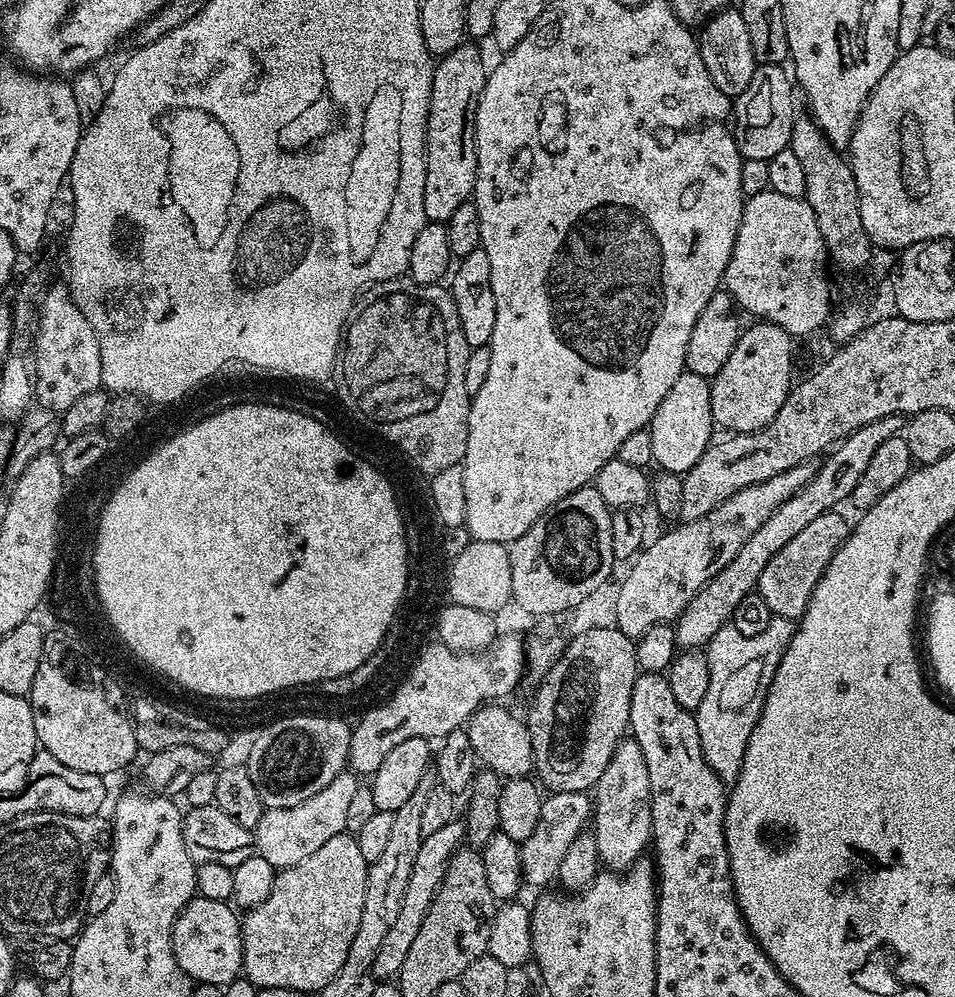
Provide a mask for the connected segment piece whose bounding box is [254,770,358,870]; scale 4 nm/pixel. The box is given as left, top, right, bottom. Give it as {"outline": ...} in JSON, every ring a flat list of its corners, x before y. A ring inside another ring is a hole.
{"outline":[[345,770,336,775,330,786,322,786,322,790,314,794,314,798,306,798,306,802,298,802,298,806,265,808,254,830,256,852,277,870,298,866,298,862,310,858,310,854,317,852,325,842,330,842,330,838,345,831,346,813,356,787,356,773]]}

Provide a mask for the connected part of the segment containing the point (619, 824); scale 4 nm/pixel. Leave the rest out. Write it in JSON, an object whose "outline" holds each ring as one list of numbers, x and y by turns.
{"outline":[[631,738,621,740,610,762,606,762,606,770,602,770,602,778,598,778,594,789,594,819,591,821,590,828,597,840,600,863,605,869,618,873,626,872,645,855,644,847,646,849,649,847,652,838,650,773,646,770,646,757,642,755,636,740]]}

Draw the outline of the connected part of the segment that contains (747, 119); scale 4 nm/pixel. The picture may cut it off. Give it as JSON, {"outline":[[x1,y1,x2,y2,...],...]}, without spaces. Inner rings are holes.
{"outline":[[756,64,750,82,735,97,730,116,736,119,736,125,731,125,730,131,744,160,768,161,778,154,778,150,792,143,792,127,798,109,792,101,793,77,787,71,784,73,784,70,778,64]]}

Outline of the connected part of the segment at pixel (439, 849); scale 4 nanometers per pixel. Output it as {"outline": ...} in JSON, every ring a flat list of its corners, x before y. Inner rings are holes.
{"outline":[[453,818,446,826,441,826,439,830,434,830,434,834,423,837,421,849,418,850,418,856,415,858,413,869,410,872,410,880,406,883,401,910,398,911,394,924,387,931,382,946,378,949,374,965,374,976,376,974,377,981,391,981,400,971,406,954,409,953,410,946,413,945,418,930,421,929,423,918,425,918,427,910,430,909,430,904,434,902,435,895,439,892,447,866,465,840,465,825,456,818]]}

